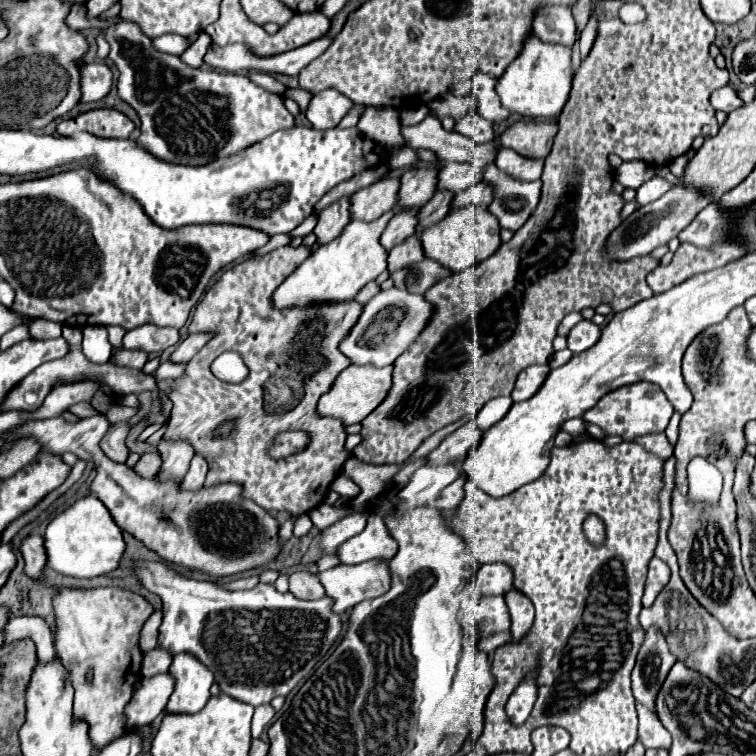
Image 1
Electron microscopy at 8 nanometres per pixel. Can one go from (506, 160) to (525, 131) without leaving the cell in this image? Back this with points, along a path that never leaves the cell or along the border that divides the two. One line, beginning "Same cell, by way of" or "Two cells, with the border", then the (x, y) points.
Two cells, with the border (502, 147), (510, 148), (510, 150), (513, 150), (514, 152), (517, 152), (518, 154), (525, 156), (526, 158), (531, 158), (534, 160), (544, 160)

